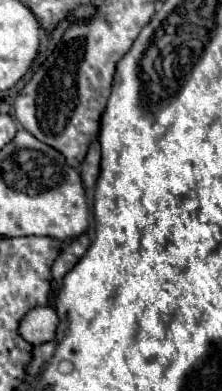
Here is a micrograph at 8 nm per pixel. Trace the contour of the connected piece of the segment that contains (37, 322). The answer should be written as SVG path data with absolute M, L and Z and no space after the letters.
M35 307L23 317L19 325L19 333L29 343L41 345L55 339L57 325L59 325L59 317L53 307Z

